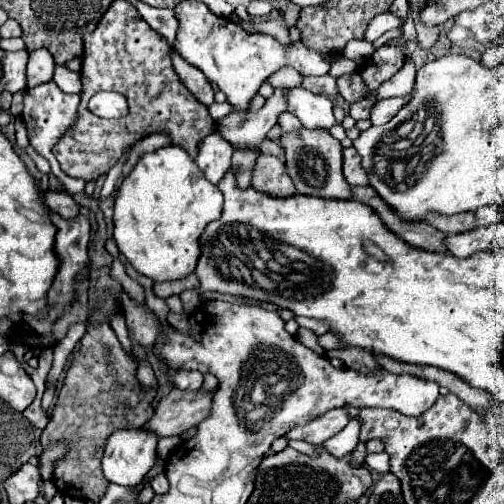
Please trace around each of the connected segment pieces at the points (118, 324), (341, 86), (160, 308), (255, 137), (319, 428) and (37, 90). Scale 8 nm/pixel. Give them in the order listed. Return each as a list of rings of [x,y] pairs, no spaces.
[[[112,311],[112,313],[110,313],[110,319],[112,319],[112,329],[114,329],[116,335],[118,335],[118,341],[124,345],[124,349],[126,349],[128,353],[132,353],[132,341],[130,341],[130,337],[128,337],[128,329],[126,329],[126,323],[124,323],[122,315],[116,313],[116,311]]]
[[[350,73],[350,75],[338,77],[336,85],[338,85],[338,91],[346,99],[348,105],[368,97],[368,89],[366,89],[366,85],[364,85],[364,81],[362,81],[362,77],[358,73]]]
[[[140,275],[140,281],[138,283],[142,283],[142,287],[144,287],[144,297],[146,297],[146,305],[160,317],[160,321],[162,321],[162,325],[164,327],[168,327],[168,323],[166,323],[166,313],[168,313],[168,307],[166,307],[166,303],[164,303],[164,299],[160,299],[160,297],[156,297],[154,293],[152,293],[152,285],[154,283],[150,283],[146,277],[142,277]]]
[[[286,87],[274,89],[262,109],[254,113],[230,113],[216,123],[216,131],[234,147],[258,147],[258,143],[266,139],[266,133],[276,125],[278,115],[288,111],[286,93]]]
[[[332,409],[324,415],[320,415],[318,419],[310,421],[308,425],[300,425],[290,429],[284,437],[290,439],[302,439],[308,441],[312,445],[322,445],[326,439],[330,439],[332,435],[336,435],[338,431],[342,431],[348,423],[348,413],[346,409]]]
[[[54,81],[44,83],[44,85],[38,85],[38,87],[26,87],[22,95],[24,95],[24,113],[22,113],[22,119],[24,119],[24,125],[26,125],[26,129],[28,129],[30,145],[34,147],[36,153],[40,153],[44,159],[48,159],[48,163],[50,163],[50,167],[52,167],[52,175],[64,185],[66,193],[70,193],[70,195],[82,193],[82,191],[84,191],[84,181],[66,177],[66,173],[62,173],[62,169],[60,169],[60,165],[58,165],[58,161],[56,161],[56,157],[54,157],[54,153],[52,153],[52,147],[58,143],[58,139],[60,139],[60,137],[72,127],[72,123],[76,123],[76,119],[78,119],[80,95],[62,93]]]

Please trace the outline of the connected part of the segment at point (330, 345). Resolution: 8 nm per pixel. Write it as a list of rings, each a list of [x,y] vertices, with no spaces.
[[[330,331],[330,333],[322,335],[322,337],[318,337],[318,343],[320,343],[326,351],[330,351],[330,349],[342,349],[342,347],[344,347],[342,341],[338,339],[338,335],[336,335],[334,331]]]

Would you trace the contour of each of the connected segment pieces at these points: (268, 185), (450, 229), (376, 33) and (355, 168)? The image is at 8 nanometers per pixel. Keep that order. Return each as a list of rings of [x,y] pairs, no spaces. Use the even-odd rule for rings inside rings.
[[[264,153],[258,157],[252,187],[256,191],[272,195],[272,197],[296,195],[296,187],[294,187],[292,179],[288,177],[284,163],[280,159],[276,159],[272,155],[264,155]]]
[[[458,213],[454,217],[428,217],[428,223],[436,225],[436,229],[444,233],[466,233],[474,229],[474,213]]]
[[[386,11],[386,13],[382,13],[382,15],[378,15],[378,17],[374,17],[374,19],[370,21],[364,39],[366,39],[368,43],[372,43],[372,41],[376,41],[380,35],[384,35],[386,31],[396,29],[396,27],[400,27],[400,19],[398,19],[394,13]]]
[[[350,147],[350,149],[344,149],[342,171],[344,171],[344,177],[346,177],[346,181],[348,181],[350,187],[368,185],[366,171],[362,169],[362,165],[360,165],[360,161],[358,161],[358,153],[356,153],[352,147]]]

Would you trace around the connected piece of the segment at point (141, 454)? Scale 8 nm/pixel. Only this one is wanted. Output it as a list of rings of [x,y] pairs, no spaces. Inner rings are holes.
[[[140,429],[114,433],[102,459],[104,477],[122,487],[136,487],[156,463],[156,443],[154,437],[146,437]]]

